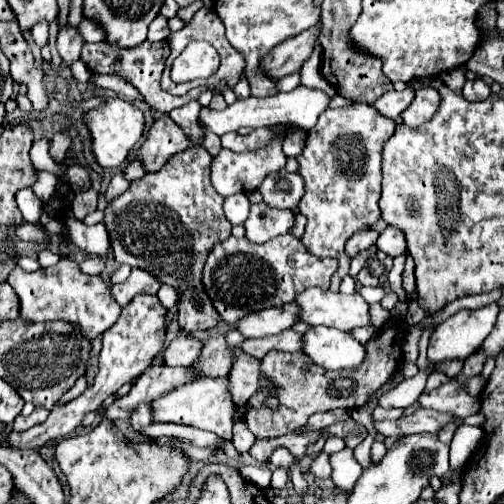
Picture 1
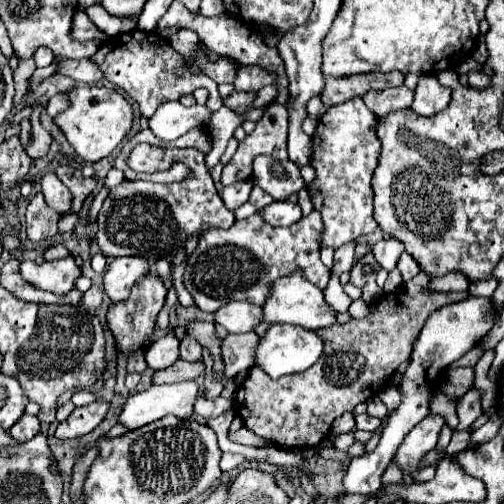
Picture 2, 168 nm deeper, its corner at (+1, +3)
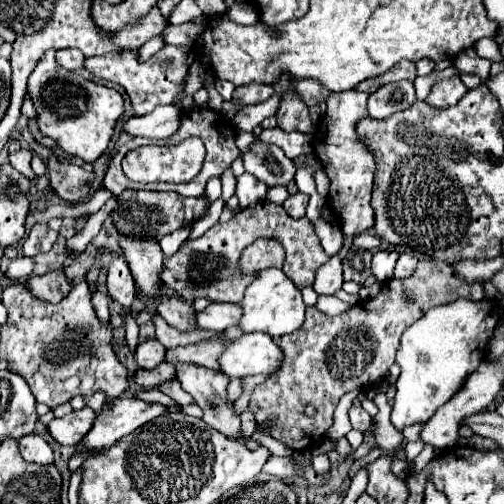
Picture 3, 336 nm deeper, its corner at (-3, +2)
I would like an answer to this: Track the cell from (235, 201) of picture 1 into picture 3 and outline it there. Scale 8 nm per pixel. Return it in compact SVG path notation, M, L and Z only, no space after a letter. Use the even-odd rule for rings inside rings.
M243 173L237 179L237 197L241 207L253 207L253 203L263 201L267 195L267 185L261 183L257 177Z

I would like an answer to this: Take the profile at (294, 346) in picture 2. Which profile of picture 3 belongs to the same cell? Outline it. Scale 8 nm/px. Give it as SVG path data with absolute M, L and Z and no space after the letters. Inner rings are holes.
M249 333L229 343L217 363L219 371L229 379L243 379L259 373L275 373L283 363L283 351L269 335Z

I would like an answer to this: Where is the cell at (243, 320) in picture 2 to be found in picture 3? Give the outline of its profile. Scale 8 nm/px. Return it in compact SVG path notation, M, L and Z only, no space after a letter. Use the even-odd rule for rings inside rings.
M211 303L203 311L195 311L195 329L207 331L223 331L227 327L237 325L241 317L241 309L233 303Z

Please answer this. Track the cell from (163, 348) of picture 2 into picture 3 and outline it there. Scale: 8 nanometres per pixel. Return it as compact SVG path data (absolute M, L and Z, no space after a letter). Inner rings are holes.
M149 339L137 345L133 359L141 369L151 369L163 361L163 355L165 355L165 347L157 339Z

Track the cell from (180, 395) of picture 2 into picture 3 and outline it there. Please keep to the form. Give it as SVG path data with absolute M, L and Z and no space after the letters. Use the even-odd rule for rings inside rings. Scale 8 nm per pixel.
M119 397L113 403L105 401L95 425L81 439L81 451L103 451L115 445L121 437L165 413L163 405L149 405L133 397Z

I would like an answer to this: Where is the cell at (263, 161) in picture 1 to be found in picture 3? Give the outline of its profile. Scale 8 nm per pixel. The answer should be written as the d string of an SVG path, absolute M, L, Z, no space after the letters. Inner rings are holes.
M275 127L275 129L263 129L263 133L257 139L261 139L263 143L279 145L289 159L313 153L311 137L305 133L285 133L281 127Z

